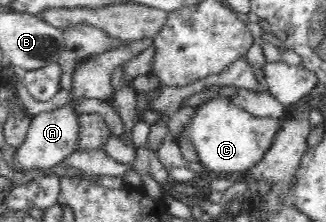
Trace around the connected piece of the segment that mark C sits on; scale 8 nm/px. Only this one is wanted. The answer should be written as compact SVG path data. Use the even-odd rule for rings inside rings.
M217 96L198 106L194 118L180 136L173 137L173 141L180 142L180 138L189 140L198 154L199 162L212 170L213 174L236 176L242 170L256 166L263 159L272 146L279 124L279 119L252 116L246 110L235 106L230 97Z

